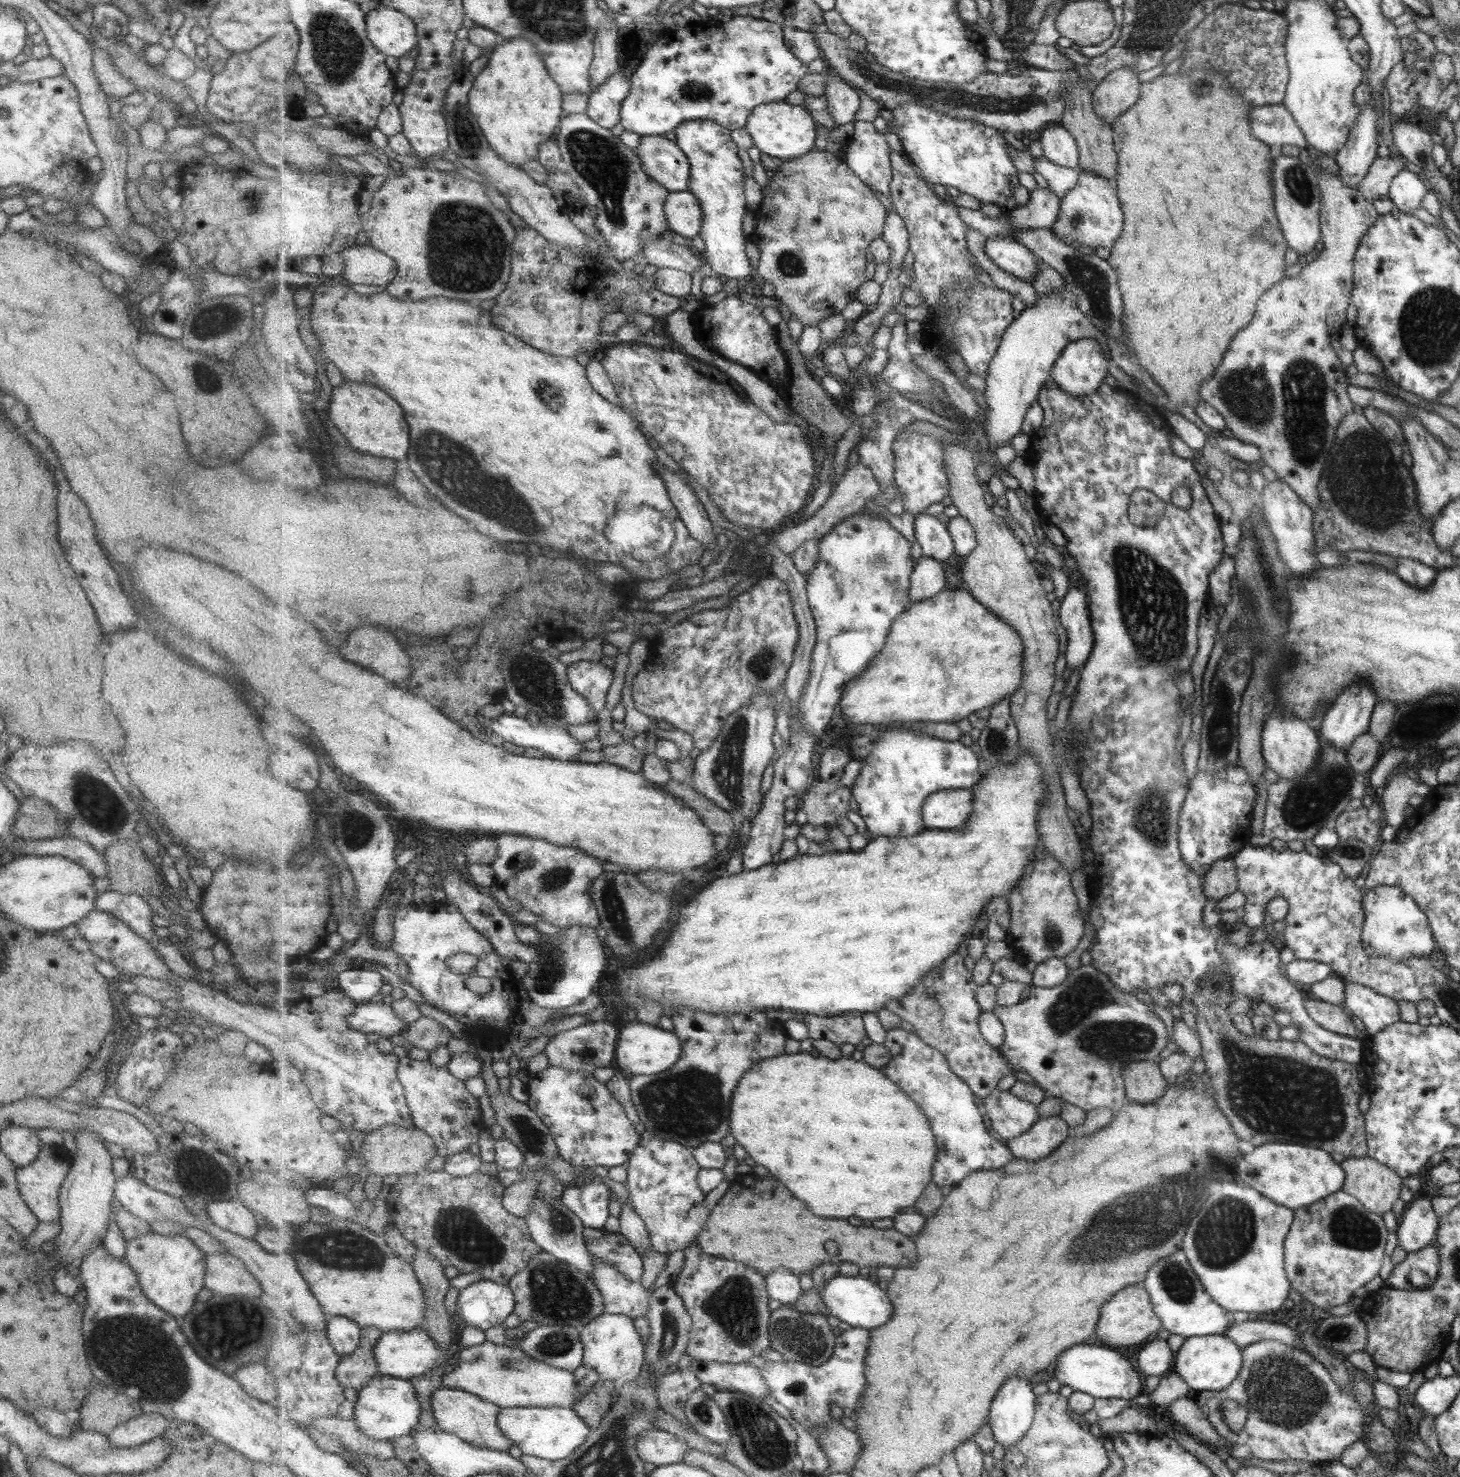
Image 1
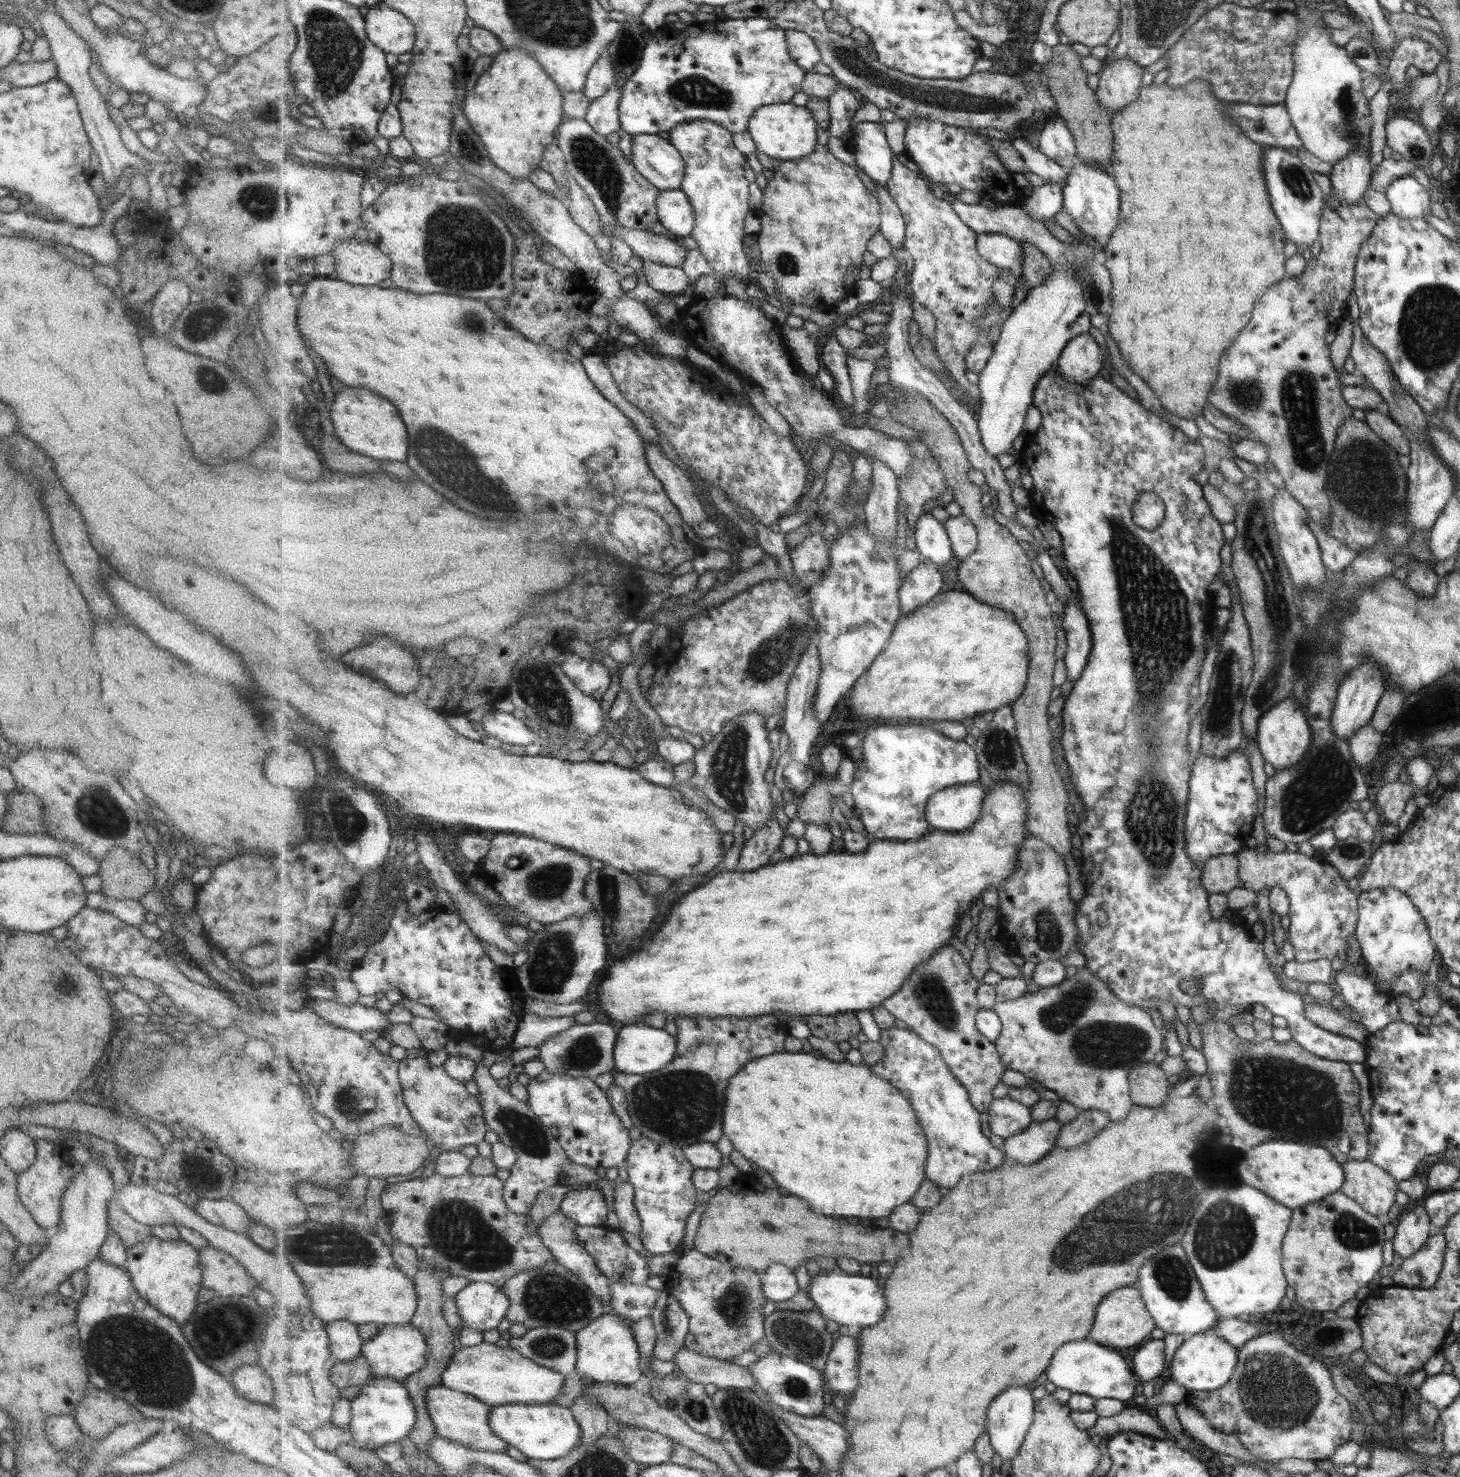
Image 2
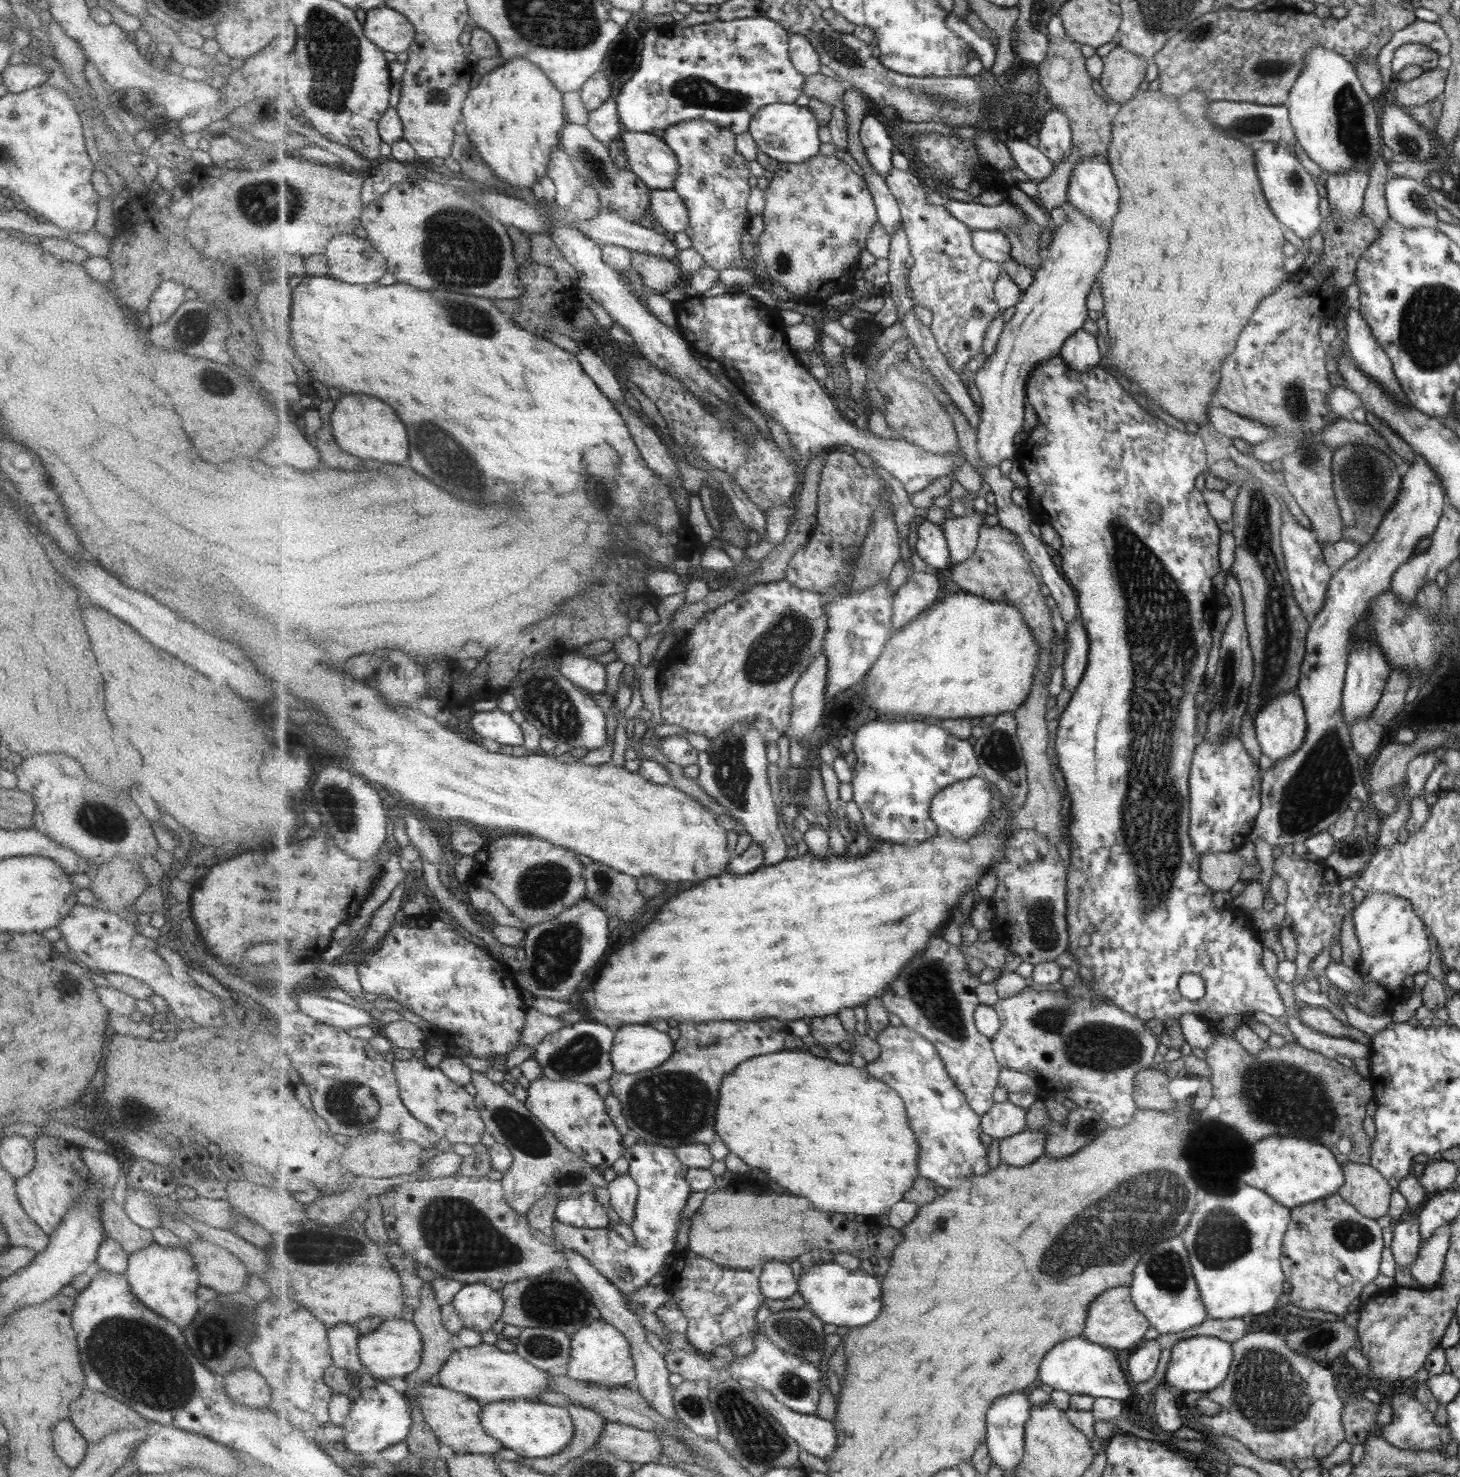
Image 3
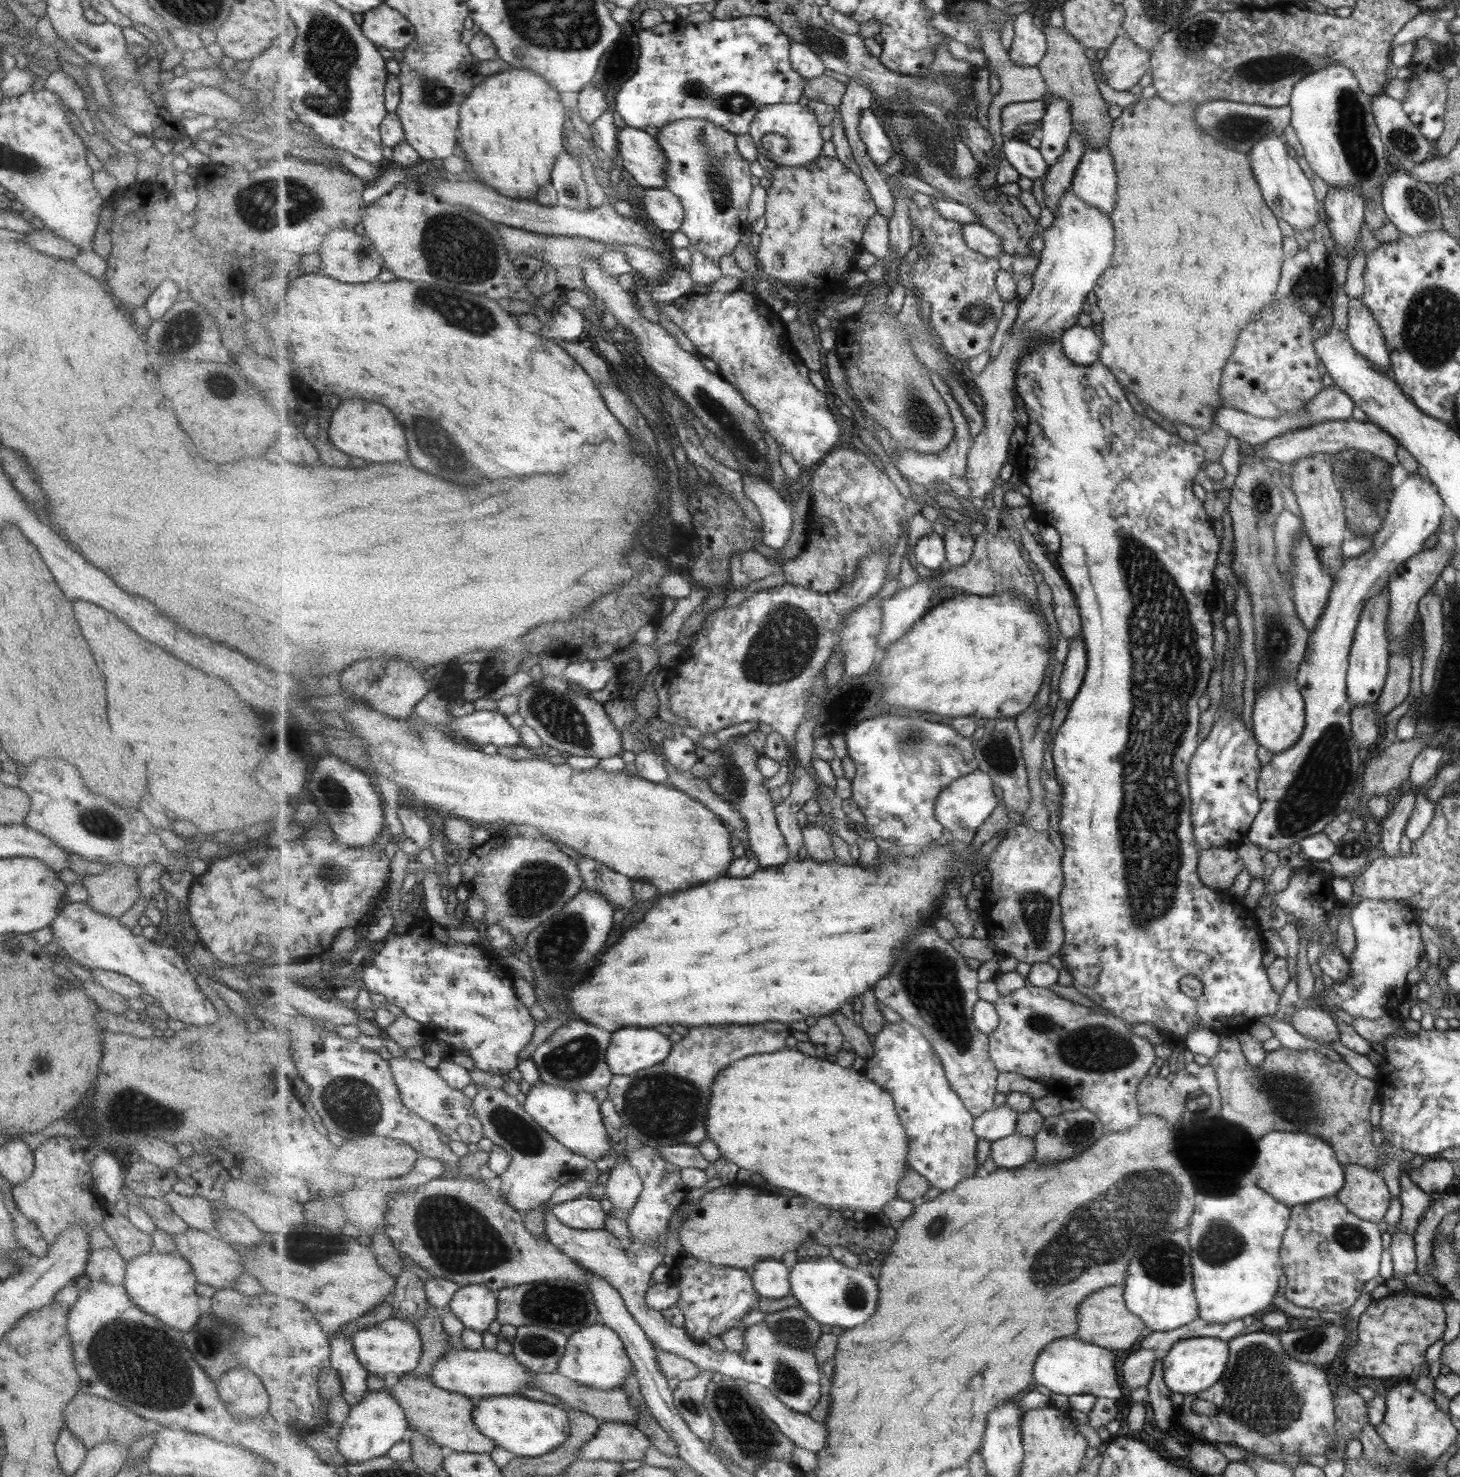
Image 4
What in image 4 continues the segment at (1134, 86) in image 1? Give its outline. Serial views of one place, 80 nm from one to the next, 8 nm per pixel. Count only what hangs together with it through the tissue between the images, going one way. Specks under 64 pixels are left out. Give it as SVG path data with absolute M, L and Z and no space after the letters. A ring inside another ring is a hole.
M1125 32L1113 39L1100 60L1105 82L1113 90L1129 90L1151 66L1151 52L1134 43Z

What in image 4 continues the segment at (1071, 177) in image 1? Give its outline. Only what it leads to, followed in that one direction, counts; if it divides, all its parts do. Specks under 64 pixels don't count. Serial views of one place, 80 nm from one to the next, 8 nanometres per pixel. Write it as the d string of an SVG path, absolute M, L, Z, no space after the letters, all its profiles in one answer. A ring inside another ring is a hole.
M1019 136L1004 142L1003 153L1015 170L1031 181L1043 178L1043 174L1048 174L1049 166L1040 149L1033 148Z

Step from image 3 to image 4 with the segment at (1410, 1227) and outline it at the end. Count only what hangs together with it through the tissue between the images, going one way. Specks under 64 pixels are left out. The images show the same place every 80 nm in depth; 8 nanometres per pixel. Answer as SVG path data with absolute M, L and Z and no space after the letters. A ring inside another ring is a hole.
M1391 1230L1389 1252L1392 1260L1392 1278L1403 1278L1416 1267L1416 1254L1411 1235Z

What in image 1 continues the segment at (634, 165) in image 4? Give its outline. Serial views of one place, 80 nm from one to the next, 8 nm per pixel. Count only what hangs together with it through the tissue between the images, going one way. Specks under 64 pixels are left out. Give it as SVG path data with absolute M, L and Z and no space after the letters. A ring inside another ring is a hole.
M642 136L635 149L645 172L670 192L689 191L692 164L672 136Z

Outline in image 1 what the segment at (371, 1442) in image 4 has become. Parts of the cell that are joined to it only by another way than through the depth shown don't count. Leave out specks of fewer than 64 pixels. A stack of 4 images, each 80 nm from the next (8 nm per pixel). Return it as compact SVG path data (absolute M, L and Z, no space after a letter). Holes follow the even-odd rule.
M387 1375L375 1376L359 1391L353 1413L359 1430L369 1439L389 1441L414 1432L414 1428L420 1423L421 1403L413 1381Z

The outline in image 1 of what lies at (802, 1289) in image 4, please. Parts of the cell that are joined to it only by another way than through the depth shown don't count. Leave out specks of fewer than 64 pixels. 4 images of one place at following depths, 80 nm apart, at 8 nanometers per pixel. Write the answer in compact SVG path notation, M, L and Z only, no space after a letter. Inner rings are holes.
M837 1275L833 1280L825 1284L825 1288L820 1290L823 1302L829 1309L830 1316L835 1316L839 1321L846 1322L851 1327L861 1327L873 1329L883 1326L891 1314L893 1314L893 1304L891 1298L883 1288L879 1288L873 1280L861 1278L861 1276Z

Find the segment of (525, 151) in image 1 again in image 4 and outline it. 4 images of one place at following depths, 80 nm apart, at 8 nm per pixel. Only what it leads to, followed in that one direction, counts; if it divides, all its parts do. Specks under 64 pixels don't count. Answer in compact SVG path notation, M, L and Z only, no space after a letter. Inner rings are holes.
M515 68L487 77L483 84L475 87L473 96L465 101L465 108L461 108L462 135L458 144L466 152L466 160L476 174L473 179L487 183L507 198L519 201L535 200L537 192L552 182L557 159L567 152L564 128L568 117L559 91L532 70Z

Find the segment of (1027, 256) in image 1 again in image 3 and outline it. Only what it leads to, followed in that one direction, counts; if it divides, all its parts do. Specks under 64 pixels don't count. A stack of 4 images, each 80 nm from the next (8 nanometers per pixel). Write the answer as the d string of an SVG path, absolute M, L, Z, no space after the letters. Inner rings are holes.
M973 230L973 244L980 256L992 262L1002 264L1013 260L1012 244L1002 231Z

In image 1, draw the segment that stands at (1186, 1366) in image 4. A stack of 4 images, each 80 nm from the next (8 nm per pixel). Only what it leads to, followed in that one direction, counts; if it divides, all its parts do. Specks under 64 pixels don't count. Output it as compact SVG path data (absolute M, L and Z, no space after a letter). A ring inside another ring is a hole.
M1224 1334L1187 1337L1177 1352L1171 1371L1191 1390L1197 1393L1210 1391L1217 1394L1235 1380L1242 1366L1242 1349L1233 1344Z

